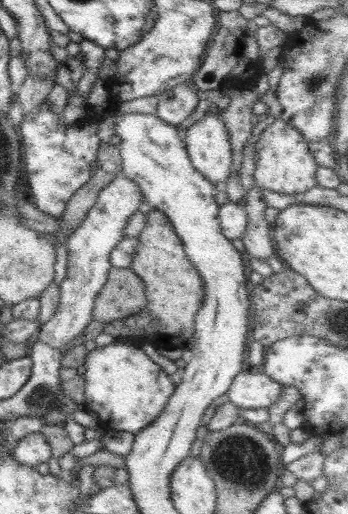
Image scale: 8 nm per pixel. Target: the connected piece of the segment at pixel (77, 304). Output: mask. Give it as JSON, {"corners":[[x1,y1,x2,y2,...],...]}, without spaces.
{"corners":[[122,174,114,177,113,182,100,190,96,204,67,238,67,275,59,285,60,304,52,318,41,326,41,331,34,339,45,342,60,354,64,354,65,346,83,334,84,328,93,320,97,294,106,284,109,270,113,267,110,253,123,240,126,222,140,208,142,202,139,186]]}

